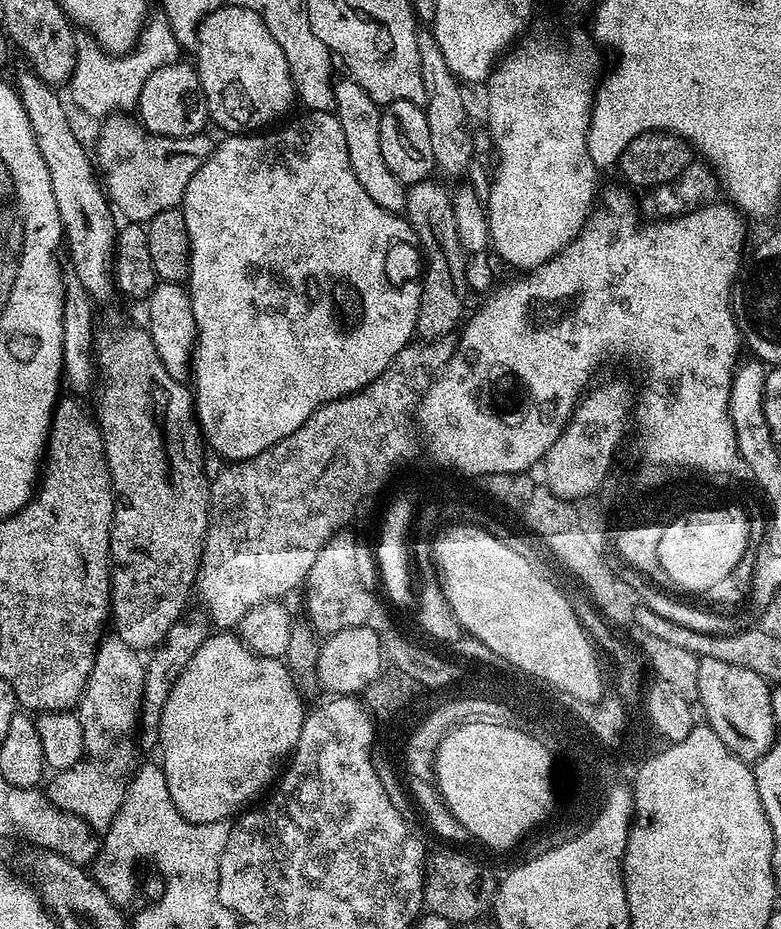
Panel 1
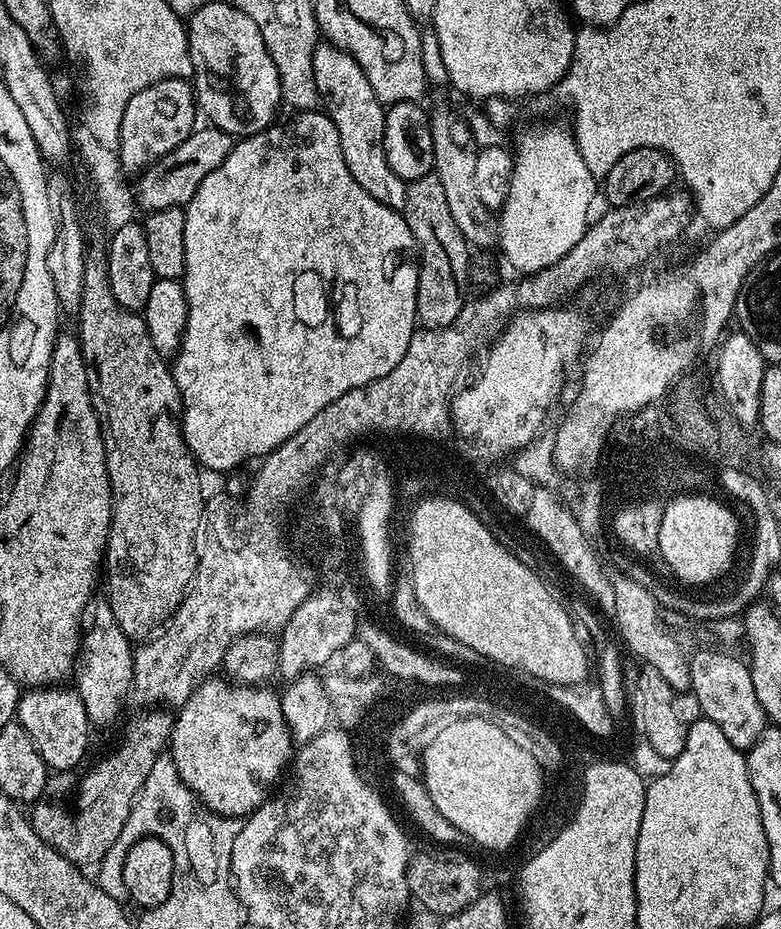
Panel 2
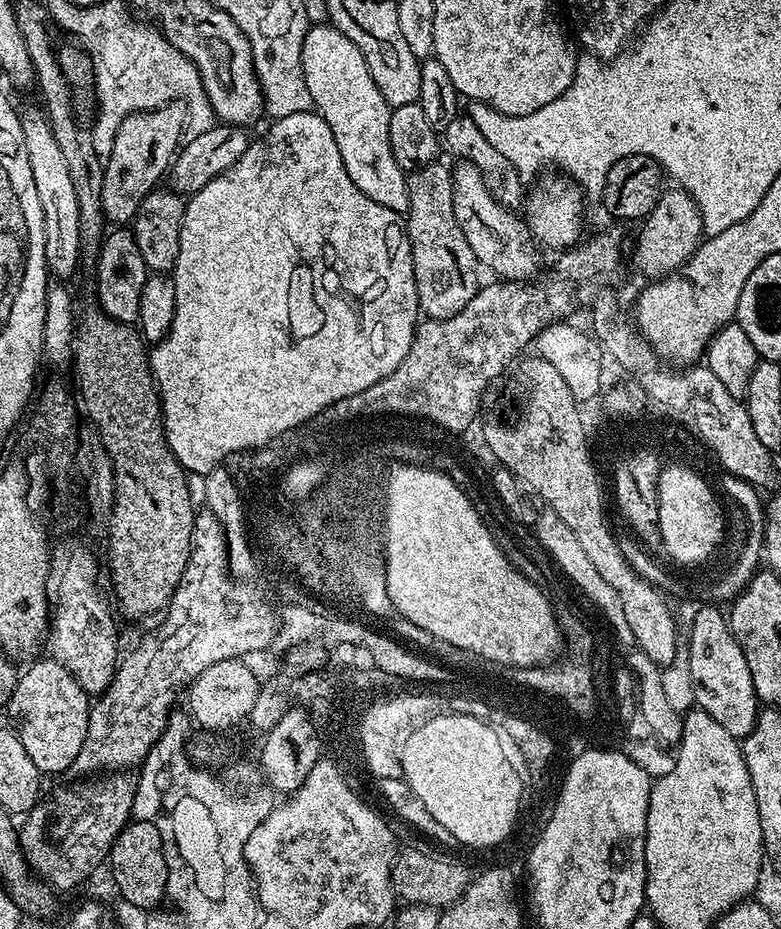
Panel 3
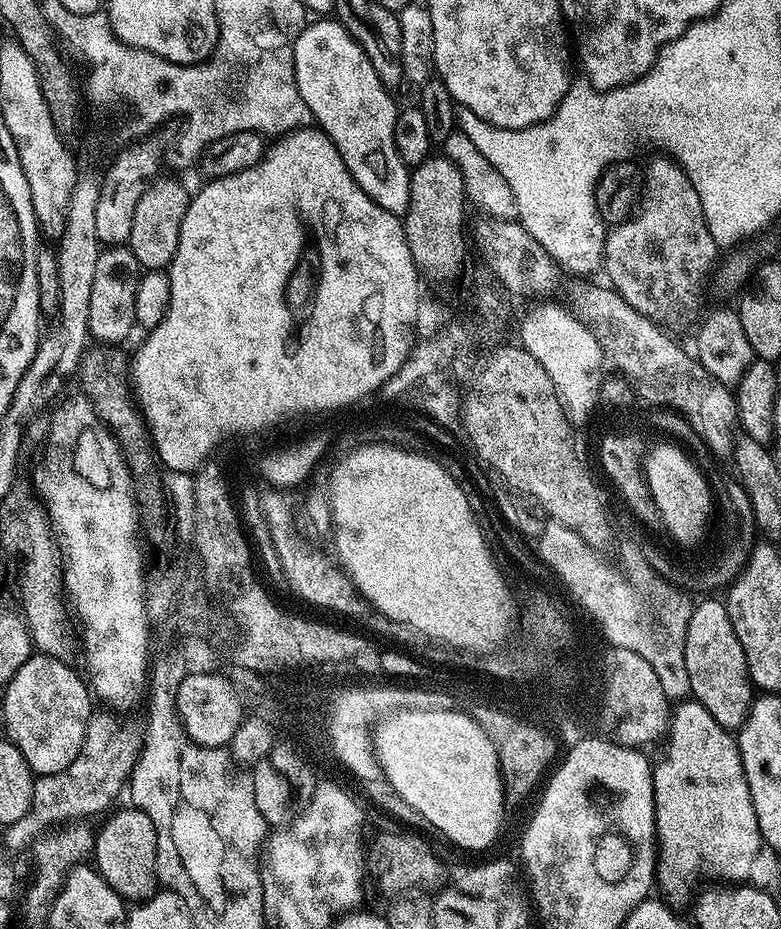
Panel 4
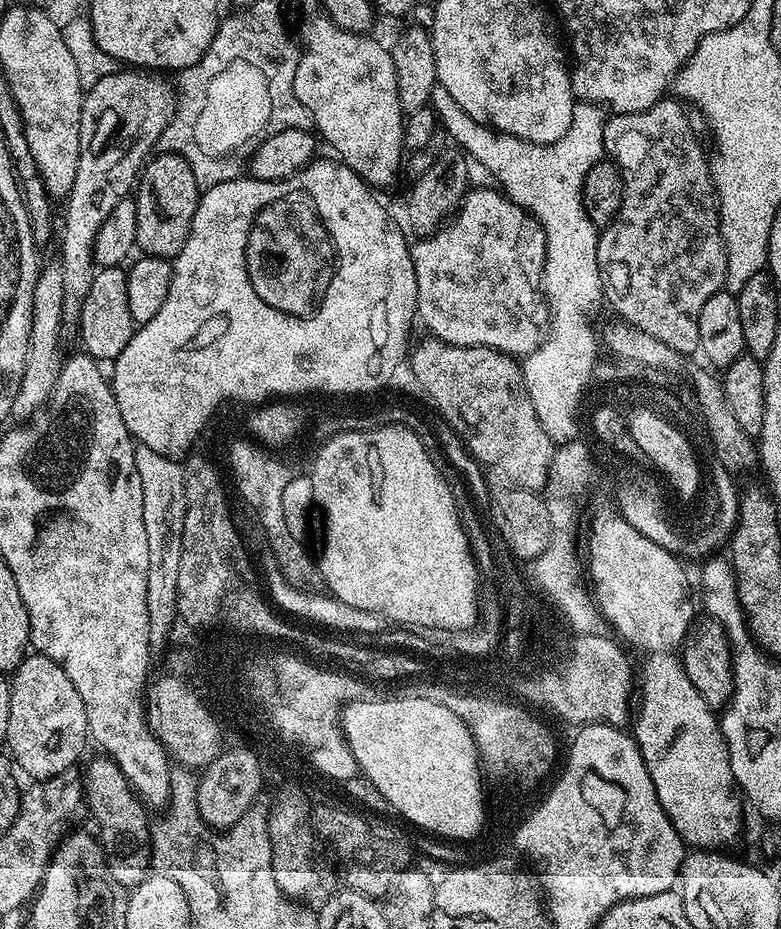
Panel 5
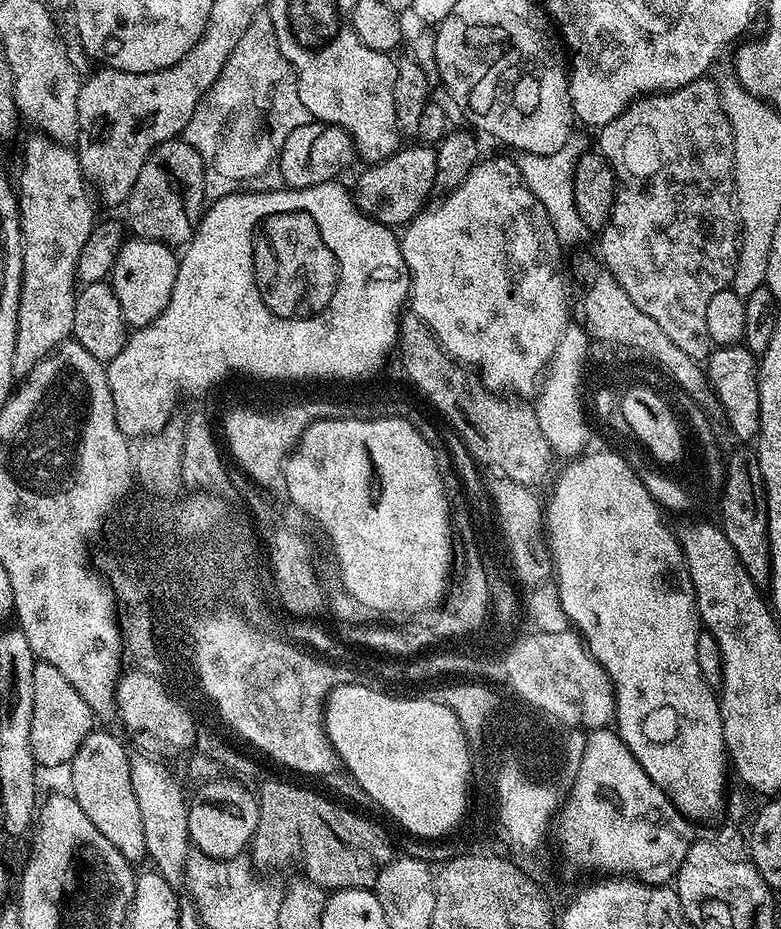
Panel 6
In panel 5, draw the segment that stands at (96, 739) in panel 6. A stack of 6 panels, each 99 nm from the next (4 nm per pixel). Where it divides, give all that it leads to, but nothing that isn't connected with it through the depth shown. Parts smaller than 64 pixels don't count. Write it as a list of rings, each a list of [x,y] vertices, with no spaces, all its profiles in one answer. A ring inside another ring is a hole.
[[[103,754],[97,756],[97,760],[88,768],[88,776],[86,772],[84,803],[87,811],[92,811],[92,816],[96,819],[95,831],[114,882],[121,884],[125,890],[133,890],[148,877],[152,868],[152,828],[150,820],[148,824],[149,813],[140,797],[132,791],[132,785],[122,774],[120,767]]]

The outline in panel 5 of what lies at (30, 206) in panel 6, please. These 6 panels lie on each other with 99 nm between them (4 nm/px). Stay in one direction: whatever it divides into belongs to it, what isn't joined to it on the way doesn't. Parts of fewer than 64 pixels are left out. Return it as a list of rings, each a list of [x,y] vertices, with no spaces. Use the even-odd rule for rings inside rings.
[[[52,262],[39,269],[34,294],[32,295],[32,325],[26,350],[26,366],[18,394],[14,394],[11,419],[16,422],[27,421],[33,414],[44,407],[50,398],[54,382],[60,373],[60,328],[64,323],[64,291],[62,290],[62,270],[59,263]]]

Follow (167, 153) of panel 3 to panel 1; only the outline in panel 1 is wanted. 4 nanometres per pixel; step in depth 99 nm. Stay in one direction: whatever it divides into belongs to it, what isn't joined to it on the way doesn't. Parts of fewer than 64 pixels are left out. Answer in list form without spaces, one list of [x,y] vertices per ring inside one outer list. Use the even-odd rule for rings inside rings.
[[[177,62],[162,66],[150,78],[146,78],[141,88],[138,110],[139,123],[155,136],[199,136],[207,129],[204,127],[210,124],[206,94],[202,90],[200,75],[191,63]]]

